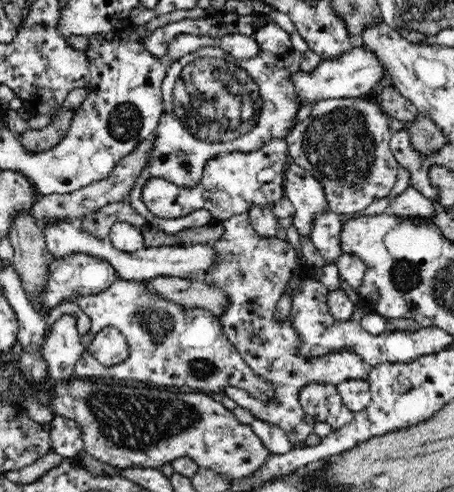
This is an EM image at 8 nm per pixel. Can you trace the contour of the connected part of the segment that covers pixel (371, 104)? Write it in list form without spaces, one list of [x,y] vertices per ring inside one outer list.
[[[373,97],[319,100],[314,103],[311,114],[285,138],[290,163],[300,165],[321,181],[330,211],[340,214],[362,212],[372,202],[388,196],[398,176],[399,162],[389,147],[393,134],[390,122],[391,117]]]

